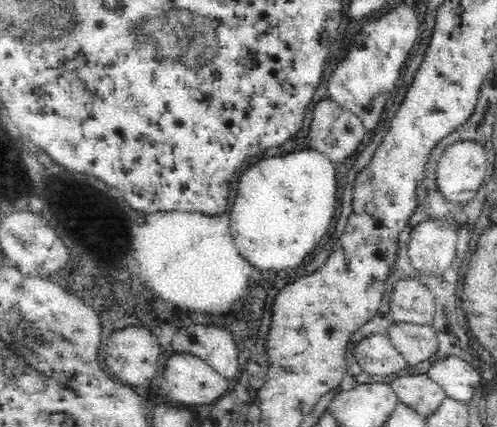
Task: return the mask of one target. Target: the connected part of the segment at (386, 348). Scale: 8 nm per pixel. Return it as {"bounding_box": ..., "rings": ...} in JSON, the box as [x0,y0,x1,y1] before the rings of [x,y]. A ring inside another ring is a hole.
{"bounding_box":[353,333,407,375],"rings":[[[387,333],[371,334],[356,343],[353,350],[358,364],[371,375],[389,375],[407,366]]]}

